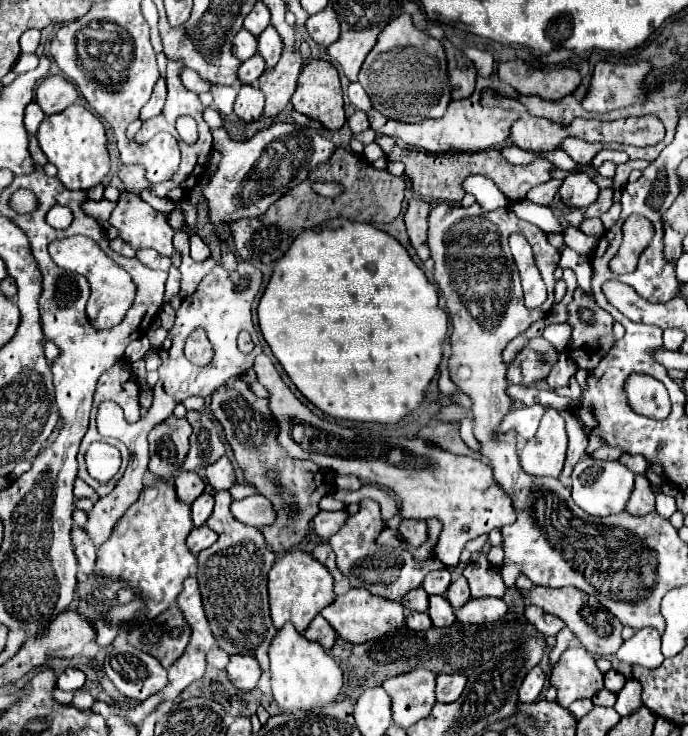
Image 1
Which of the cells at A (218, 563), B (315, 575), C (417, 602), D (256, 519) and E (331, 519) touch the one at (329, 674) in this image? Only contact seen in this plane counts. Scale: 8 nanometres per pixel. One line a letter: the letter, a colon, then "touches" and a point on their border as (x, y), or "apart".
A: touches (268, 649)
B: touches (293, 625)
C: apart
D: apart
E: apart

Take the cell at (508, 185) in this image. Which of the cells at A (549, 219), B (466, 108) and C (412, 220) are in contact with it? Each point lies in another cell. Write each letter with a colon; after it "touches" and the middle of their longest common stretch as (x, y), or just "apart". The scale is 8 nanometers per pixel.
A: touches (517, 200)
B: touches (435, 153)
C: touches (423, 198)

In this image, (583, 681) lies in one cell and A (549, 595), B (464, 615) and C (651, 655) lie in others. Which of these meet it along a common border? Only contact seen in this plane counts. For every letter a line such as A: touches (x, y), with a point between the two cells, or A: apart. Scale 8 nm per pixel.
A: touches (584, 647)
B: apart
C: apart

